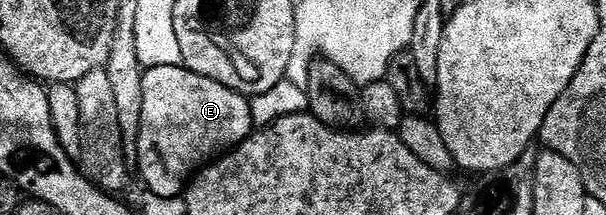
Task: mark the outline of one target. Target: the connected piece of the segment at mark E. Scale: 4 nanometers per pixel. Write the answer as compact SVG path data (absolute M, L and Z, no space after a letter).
M161 65L146 68L143 72L143 92L145 105L141 108L137 166L147 182L146 190L157 197L182 196L200 168L210 164L228 148L238 147L252 134L251 99L217 81L209 81L209 77L201 77L184 66Z

